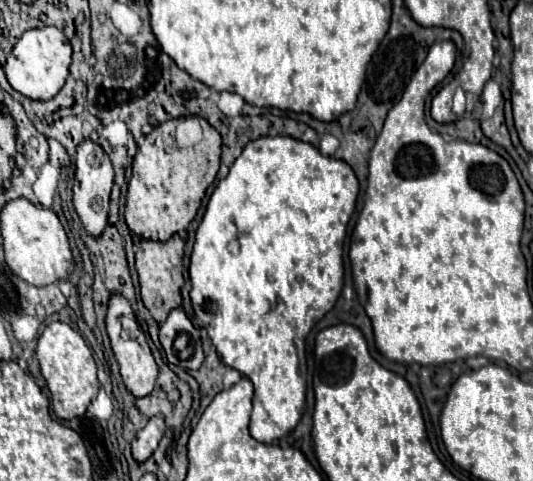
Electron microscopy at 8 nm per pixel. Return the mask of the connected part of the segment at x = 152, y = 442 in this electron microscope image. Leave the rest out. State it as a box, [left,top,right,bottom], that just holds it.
[132,417,164,463]

